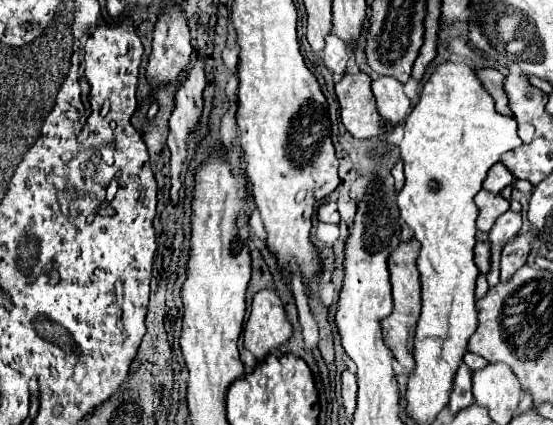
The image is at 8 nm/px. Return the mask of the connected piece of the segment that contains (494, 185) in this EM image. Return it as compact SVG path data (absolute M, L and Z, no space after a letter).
M503 163L493 165L493 169L489 169L487 179L483 181L483 189L489 193L499 193L503 187L513 185L513 175L507 171L507 167Z

